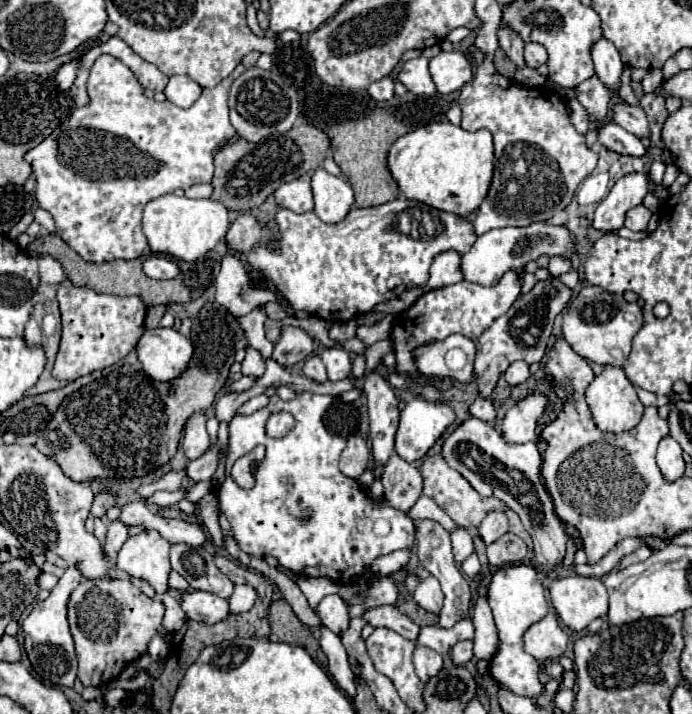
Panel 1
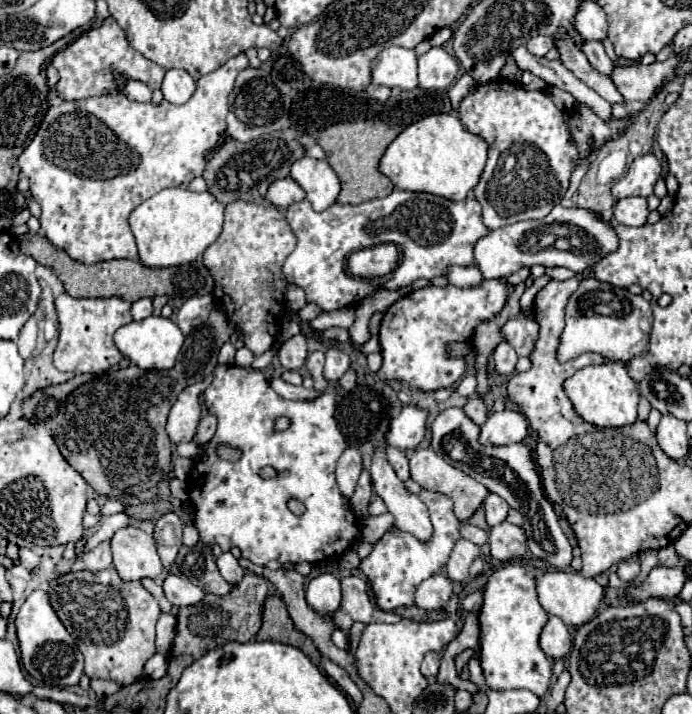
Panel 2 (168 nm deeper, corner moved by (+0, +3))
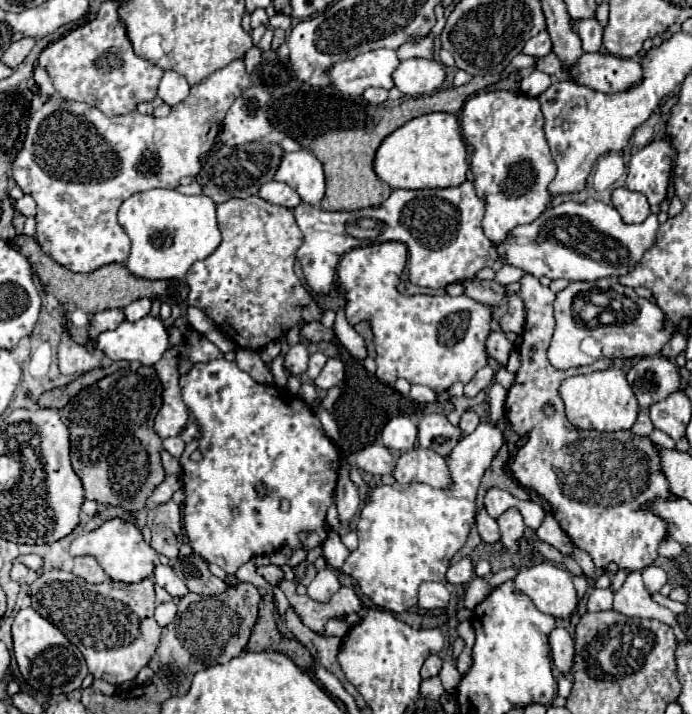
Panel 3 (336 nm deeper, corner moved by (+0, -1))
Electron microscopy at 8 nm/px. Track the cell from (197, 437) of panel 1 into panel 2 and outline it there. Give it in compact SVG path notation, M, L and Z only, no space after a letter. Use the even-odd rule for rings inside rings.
M212 375L205 377L203 381L193 383L189 387L185 387L175 405L169 411L169 419L167 419L167 433L171 437L171 441L175 445L183 443L183 441L193 441L197 425L201 421L201 391L205 391L213 381Z

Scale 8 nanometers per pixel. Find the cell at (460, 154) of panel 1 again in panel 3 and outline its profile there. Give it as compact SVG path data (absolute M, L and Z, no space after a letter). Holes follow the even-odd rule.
M427 113L401 125L381 141L375 153L373 169L391 189L433 189L461 185L467 179L469 161L457 117L451 113Z

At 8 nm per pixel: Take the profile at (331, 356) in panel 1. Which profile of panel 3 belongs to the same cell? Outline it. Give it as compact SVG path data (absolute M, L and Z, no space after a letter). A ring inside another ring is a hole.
M327 359L325 367L321 369L319 377L313 381L319 389L329 389L343 379L343 363L339 359Z

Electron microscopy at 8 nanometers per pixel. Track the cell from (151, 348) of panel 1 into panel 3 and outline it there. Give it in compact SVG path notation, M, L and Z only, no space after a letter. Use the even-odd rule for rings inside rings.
M145 315L139 321L133 321L133 323L131 321L123 321L117 329L103 331L101 335L95 337L95 341L87 339L85 347L87 349L99 349L99 351L105 353L105 357L109 357L113 361L125 359L125 361L141 361L143 365L153 365L169 349L169 335L167 335L167 329L165 329L161 319Z

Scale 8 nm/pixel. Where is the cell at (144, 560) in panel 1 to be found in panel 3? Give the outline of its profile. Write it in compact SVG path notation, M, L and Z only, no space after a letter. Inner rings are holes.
M109 519L105 523L101 523L97 529L75 537L75 541L71 543L71 555L91 555L99 561L99 565L103 567L103 571L113 579L113 581L121 581L121 583L139 583L145 577L153 575L153 563L157 553L143 541L141 531L123 519Z

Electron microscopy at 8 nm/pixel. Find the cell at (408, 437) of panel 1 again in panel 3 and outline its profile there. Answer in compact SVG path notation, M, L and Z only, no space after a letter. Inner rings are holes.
M397 415L389 419L389 423L383 427L379 439L387 449L393 449L393 451L413 449L417 441L417 425L409 417Z

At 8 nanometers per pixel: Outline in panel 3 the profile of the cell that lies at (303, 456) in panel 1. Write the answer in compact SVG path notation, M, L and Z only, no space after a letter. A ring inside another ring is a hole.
M213 359L209 363L195 363L189 373L181 375L181 397L187 409L199 423L201 437L195 447L203 453L201 461L191 461L193 441L181 455L183 467L183 527L193 553L201 555L207 563L215 563L225 573L235 573L239 565L255 555L269 555L279 547L301 547L299 533L309 531L305 547L313 549L327 539L325 515L331 505L333 489L337 485L339 453L331 439L325 435L317 415L297 395L283 391L277 385L257 383L245 371L227 359ZM257 485L265 485L267 497L259 497Z

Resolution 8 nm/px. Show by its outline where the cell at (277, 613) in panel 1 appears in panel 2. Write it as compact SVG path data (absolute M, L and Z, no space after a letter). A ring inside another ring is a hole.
M277 595L267 597L267 601L263 605L263 625L257 633L257 641L267 641L267 639L287 643L287 645L301 649L315 665L319 665L319 661L321 661L321 653L317 651L317 647L305 633L297 631L297 627L293 625L293 621L287 613L283 599Z

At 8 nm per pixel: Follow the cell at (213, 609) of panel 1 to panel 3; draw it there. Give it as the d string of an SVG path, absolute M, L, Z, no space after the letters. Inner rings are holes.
M157 565L153 571L153 579L157 585L161 585L165 591L169 591L173 597L183 597L189 593L185 583L177 577L177 573L169 565Z

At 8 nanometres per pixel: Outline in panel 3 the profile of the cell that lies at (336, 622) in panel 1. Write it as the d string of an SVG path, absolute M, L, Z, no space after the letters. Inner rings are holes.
M321 569L317 571L315 579L307 585L307 595L315 601L329 601L333 593L339 591L339 579L331 569Z

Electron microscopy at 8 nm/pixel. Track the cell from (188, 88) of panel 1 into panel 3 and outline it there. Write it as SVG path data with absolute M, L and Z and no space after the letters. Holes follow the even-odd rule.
M165 71L161 85L159 85L159 97L169 107L173 107L173 105L181 103L187 95L189 95L189 83L185 81L185 77L179 75L177 71Z

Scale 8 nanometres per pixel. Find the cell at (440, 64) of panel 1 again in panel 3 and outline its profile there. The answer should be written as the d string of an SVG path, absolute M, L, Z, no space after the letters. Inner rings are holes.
M407 59L393 71L393 83L403 95L429 95L441 87L445 79L443 65L435 59Z

